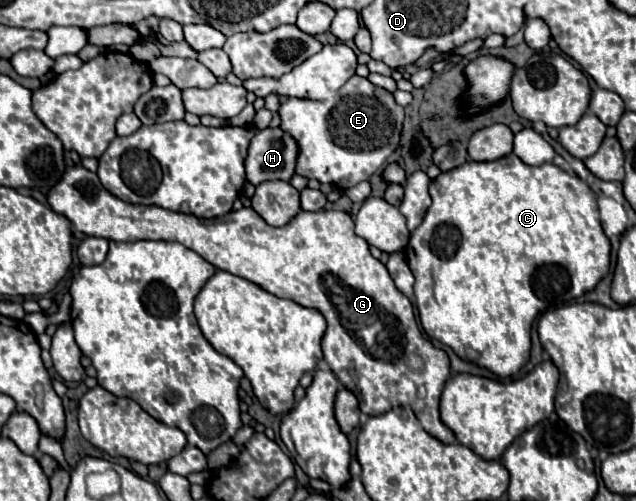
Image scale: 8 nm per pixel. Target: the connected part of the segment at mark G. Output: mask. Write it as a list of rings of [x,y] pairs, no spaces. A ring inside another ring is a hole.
[[[80,163],[74,167],[68,167],[62,175],[62,179],[48,191],[48,205],[60,213],[66,215],[72,225],[94,237],[114,239],[114,241],[138,241],[138,239],[160,239],[160,241],[176,241],[184,247],[196,251],[200,257],[204,257],[208,263],[212,263],[216,269],[228,271],[232,275],[244,277],[268,293],[284,299],[292,299],[304,307],[318,309],[328,327],[322,335],[322,353],[328,367],[334,371],[334,375],[342,381],[342,385],[358,397],[360,411],[364,415],[380,415],[386,413],[390,407],[406,405],[410,407],[420,425],[440,439],[442,443],[456,443],[454,433],[442,423],[438,401],[442,387],[450,375],[450,359],[444,349],[436,349],[418,329],[414,307],[402,291],[396,289],[388,269],[370,255],[368,243],[354,233],[354,221],[350,213],[346,211],[300,211],[290,223],[284,227],[270,227],[252,207],[242,207],[234,211],[232,221],[216,221],[216,219],[200,219],[194,215],[168,211],[162,207],[146,207],[146,205],[132,205],[110,191],[102,187],[96,173],[84,169]],[[418,355],[424,361],[424,369],[410,371],[406,357]]]

